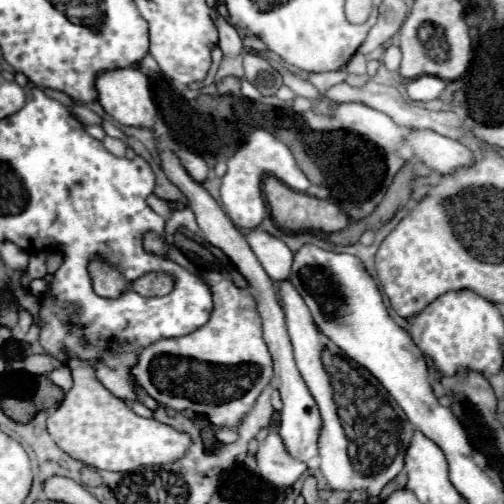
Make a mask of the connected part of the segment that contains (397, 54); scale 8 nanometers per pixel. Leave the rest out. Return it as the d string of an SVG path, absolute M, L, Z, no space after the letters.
M392 44L392 46L388 46L388 50L384 52L384 66L386 66L388 70L398 70L398 66L400 66L400 58L402 58L400 48Z

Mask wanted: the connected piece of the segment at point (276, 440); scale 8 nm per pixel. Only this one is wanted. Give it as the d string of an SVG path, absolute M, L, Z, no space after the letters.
M270 432L268 438L260 444L256 452L257 475L274 486L278 490L285 490L292 486L298 476L306 470L306 464L290 456L290 452L284 446L284 440Z

